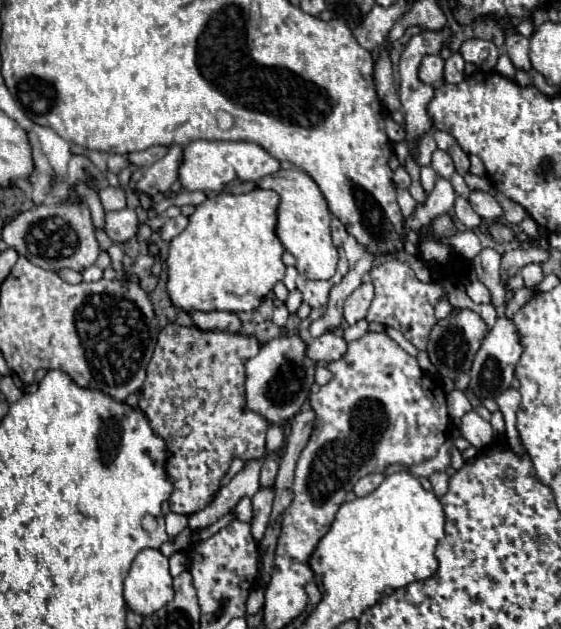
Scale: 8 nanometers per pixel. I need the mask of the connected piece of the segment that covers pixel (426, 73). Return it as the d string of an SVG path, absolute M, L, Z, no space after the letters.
M428 55L420 65L420 79L428 85L438 83L444 77L444 59L440 55Z

